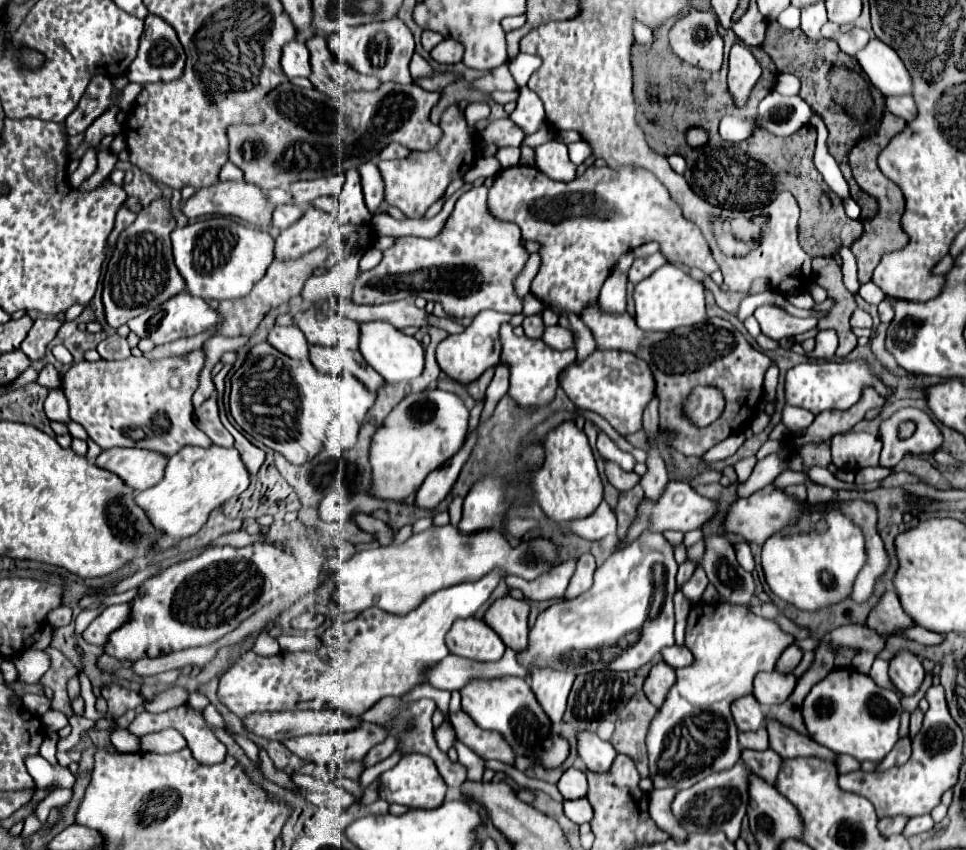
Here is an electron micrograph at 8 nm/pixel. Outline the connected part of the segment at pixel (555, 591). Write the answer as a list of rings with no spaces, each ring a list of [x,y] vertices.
[[[569,559],[565,563],[559,563],[557,567],[553,567],[549,573],[541,575],[539,579],[533,579],[533,581],[525,581],[521,577],[507,577],[505,583],[507,587],[517,587],[523,591],[525,599],[529,601],[547,601],[547,599],[561,599],[567,585],[569,585],[569,579],[575,571],[575,559]]]

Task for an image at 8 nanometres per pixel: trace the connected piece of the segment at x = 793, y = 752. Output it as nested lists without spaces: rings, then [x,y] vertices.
[[[767,719],[767,733],[769,733],[769,747],[777,751],[781,757],[823,757],[835,763],[835,753],[827,747],[815,743],[813,739],[797,733],[795,729],[783,727],[775,719]]]

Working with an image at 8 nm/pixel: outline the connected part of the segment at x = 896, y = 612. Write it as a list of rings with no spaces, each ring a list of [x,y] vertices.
[[[885,591],[885,595],[879,599],[879,603],[871,609],[871,613],[867,617],[867,625],[875,627],[883,635],[889,635],[889,633],[893,633],[897,629],[913,627],[915,623],[903,611],[895,591]]]

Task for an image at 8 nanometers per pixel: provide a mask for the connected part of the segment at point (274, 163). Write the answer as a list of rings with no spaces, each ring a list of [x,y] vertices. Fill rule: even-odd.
[[[287,81],[265,97],[261,105],[265,111],[263,123],[229,127],[229,159],[245,173],[245,181],[269,191],[275,187],[289,187],[291,183],[305,179],[305,165],[321,165],[321,177],[327,177],[357,167],[359,163],[373,161],[375,157],[379,159],[381,149],[389,143],[399,143],[413,151],[429,151],[441,139],[441,127],[435,127],[429,121],[429,111],[437,101],[439,93],[425,91],[415,83],[399,85],[389,81],[377,91],[351,93],[347,105],[341,105],[317,89],[303,89]]]

